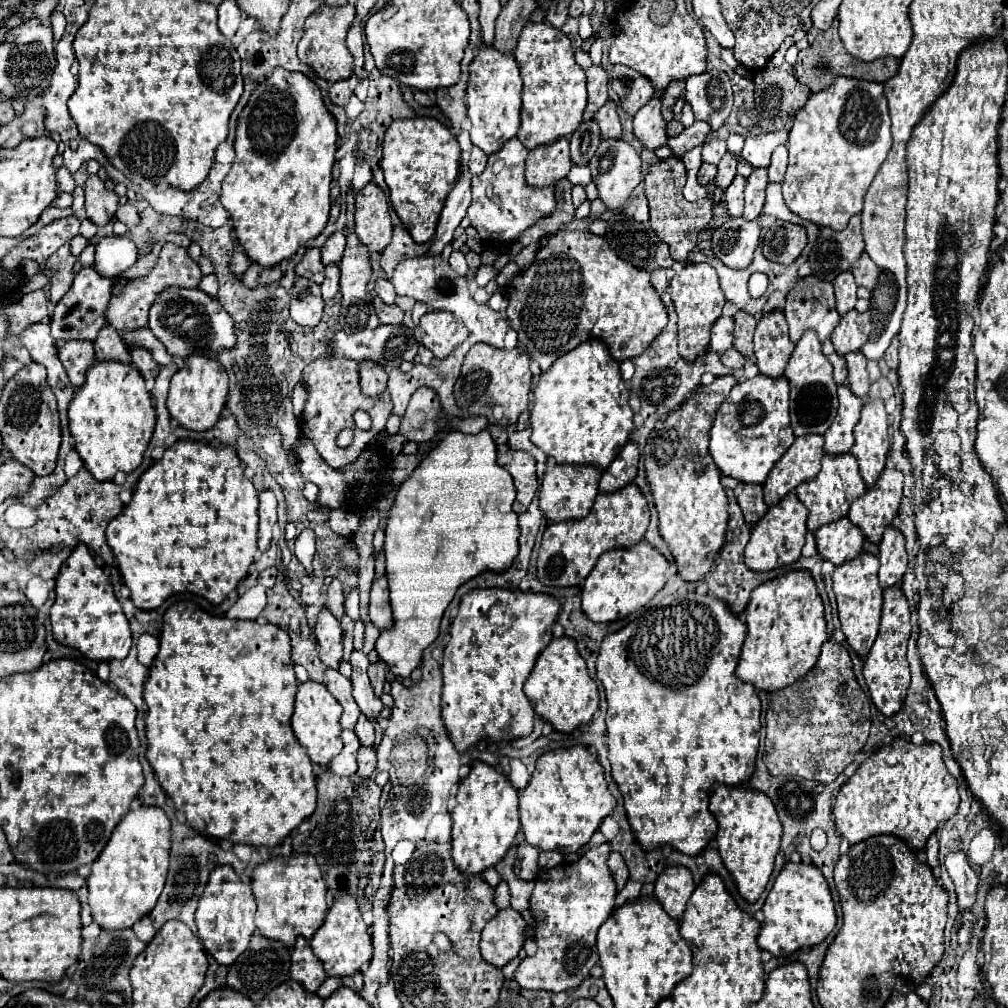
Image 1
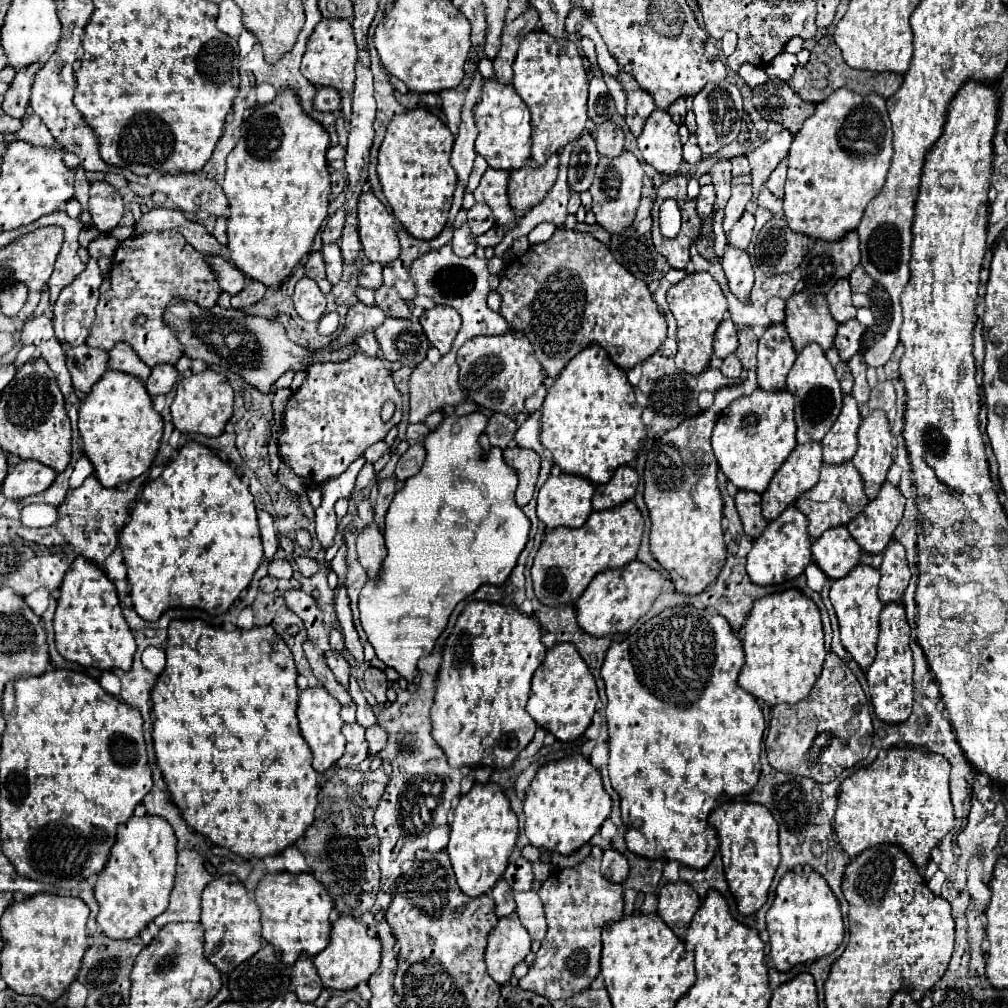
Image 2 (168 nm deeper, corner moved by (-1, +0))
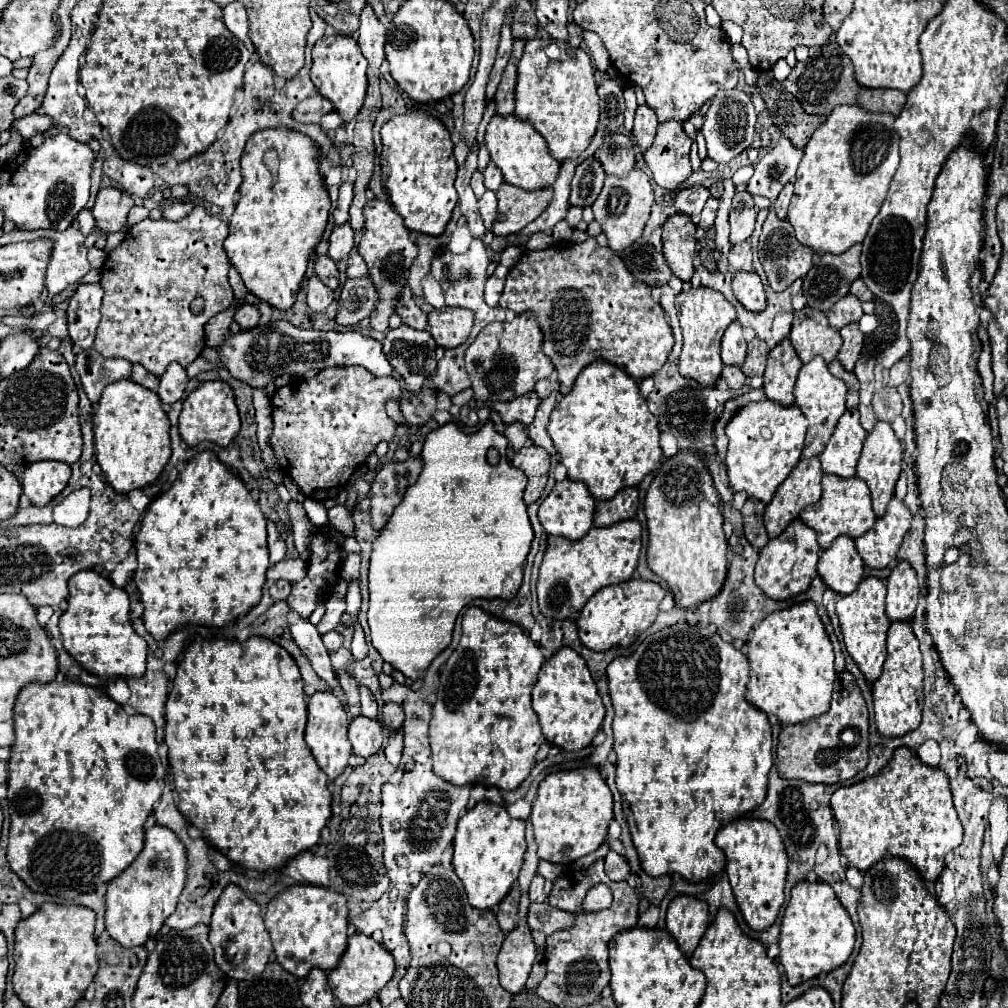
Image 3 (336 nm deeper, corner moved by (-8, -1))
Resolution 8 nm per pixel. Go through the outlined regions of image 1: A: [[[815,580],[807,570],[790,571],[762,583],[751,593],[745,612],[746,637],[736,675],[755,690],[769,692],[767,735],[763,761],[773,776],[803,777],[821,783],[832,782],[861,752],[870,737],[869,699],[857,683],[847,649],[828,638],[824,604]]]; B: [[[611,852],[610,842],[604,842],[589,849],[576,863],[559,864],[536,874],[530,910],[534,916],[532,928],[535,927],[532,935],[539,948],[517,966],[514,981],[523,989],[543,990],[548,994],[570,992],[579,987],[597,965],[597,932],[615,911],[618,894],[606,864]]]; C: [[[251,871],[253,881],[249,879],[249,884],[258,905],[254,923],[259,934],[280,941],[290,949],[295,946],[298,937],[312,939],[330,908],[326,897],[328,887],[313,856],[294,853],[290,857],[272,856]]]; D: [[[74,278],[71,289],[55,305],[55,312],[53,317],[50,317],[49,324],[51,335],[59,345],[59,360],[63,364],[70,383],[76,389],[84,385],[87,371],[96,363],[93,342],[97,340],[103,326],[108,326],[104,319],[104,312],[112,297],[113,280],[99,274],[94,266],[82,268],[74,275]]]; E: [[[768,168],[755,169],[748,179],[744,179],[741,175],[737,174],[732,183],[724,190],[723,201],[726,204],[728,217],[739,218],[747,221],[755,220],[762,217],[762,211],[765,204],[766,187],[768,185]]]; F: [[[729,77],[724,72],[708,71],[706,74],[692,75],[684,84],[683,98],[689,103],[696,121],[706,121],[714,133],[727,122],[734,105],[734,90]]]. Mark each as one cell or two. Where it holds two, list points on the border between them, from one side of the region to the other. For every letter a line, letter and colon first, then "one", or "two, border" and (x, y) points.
A: two, border (828, 638), (820, 647), (818, 659), (804, 676), (789, 686), (769, 692)
B: one
C: one
D: two, border (92, 342), (70, 339), (63, 341), (59, 345)
E: two, border (746, 180), (743, 189), (742, 215)
F: one

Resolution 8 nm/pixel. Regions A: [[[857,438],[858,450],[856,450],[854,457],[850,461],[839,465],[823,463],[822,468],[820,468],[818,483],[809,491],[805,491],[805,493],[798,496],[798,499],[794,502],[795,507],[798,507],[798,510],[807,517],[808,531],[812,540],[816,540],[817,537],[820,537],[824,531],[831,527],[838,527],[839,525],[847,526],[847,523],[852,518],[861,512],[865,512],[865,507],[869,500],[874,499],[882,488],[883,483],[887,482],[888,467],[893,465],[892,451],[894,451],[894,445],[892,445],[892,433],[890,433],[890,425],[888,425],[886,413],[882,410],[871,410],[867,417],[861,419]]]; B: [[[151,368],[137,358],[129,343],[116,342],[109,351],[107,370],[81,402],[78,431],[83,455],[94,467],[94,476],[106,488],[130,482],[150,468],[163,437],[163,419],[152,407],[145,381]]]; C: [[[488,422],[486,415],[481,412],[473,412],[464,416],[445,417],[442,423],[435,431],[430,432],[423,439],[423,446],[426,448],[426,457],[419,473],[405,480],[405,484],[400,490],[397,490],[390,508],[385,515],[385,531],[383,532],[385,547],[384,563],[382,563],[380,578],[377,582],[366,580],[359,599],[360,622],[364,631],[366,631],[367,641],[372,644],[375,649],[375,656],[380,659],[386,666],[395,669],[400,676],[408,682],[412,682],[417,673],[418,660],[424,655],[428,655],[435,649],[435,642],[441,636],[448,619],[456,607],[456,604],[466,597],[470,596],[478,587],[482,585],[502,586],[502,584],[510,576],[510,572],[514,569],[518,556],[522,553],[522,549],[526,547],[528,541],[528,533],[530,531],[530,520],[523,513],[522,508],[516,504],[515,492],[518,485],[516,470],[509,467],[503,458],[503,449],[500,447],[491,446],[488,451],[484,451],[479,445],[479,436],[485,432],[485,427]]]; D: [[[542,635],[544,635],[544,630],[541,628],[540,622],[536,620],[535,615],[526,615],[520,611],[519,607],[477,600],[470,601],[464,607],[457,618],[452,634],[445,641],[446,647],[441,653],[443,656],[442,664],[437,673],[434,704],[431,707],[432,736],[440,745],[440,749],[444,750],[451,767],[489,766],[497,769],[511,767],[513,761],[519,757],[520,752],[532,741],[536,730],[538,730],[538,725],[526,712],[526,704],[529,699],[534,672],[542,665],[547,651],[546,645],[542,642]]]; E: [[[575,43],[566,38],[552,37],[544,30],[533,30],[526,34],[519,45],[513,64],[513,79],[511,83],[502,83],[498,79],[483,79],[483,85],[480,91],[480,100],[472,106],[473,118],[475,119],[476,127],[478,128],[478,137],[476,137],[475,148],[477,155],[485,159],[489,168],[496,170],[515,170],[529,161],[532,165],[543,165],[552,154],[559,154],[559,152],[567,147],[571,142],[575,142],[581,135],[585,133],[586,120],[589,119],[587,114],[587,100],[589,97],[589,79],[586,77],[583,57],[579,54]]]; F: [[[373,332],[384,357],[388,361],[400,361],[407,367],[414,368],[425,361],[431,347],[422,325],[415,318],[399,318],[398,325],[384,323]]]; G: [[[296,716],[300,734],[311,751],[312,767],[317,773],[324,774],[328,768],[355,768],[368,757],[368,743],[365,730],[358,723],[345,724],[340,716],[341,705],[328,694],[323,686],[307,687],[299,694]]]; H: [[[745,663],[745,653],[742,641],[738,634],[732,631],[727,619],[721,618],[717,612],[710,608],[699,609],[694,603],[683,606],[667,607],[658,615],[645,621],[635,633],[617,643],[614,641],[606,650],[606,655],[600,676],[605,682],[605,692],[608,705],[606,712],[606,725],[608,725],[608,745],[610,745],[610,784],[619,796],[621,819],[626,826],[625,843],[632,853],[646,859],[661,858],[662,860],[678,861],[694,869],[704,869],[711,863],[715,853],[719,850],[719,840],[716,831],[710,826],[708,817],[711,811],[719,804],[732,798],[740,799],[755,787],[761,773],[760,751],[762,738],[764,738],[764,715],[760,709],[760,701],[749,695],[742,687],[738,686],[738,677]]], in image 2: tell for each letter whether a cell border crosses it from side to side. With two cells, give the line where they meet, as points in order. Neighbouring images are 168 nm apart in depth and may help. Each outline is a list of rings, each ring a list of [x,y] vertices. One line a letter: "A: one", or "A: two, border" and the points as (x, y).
A: two, border (851, 459), (851, 463), (859, 473), (868, 500)
B: two, border (107, 368), (132, 374), (144, 382)
C: one
D: one
E: two, border (511, 82), (515, 92), (527, 106), (530, 115), (530, 160)
F: one
G: two, border (344, 723), (341, 729), (341, 734), (345, 738), (344, 749), (335, 765)
H: one

